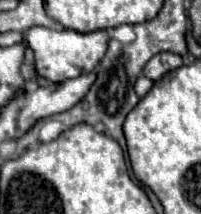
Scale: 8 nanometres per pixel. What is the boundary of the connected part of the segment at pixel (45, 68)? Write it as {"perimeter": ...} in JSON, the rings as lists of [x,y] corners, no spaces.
{"perimeter":[[[32,26],[24,32],[22,44],[34,52],[34,70],[40,78],[46,78],[50,82],[64,82],[76,76],[84,76],[92,72],[98,64],[98,60],[106,52],[106,32],[74,32],[74,30],[52,30],[44,26]]]}

